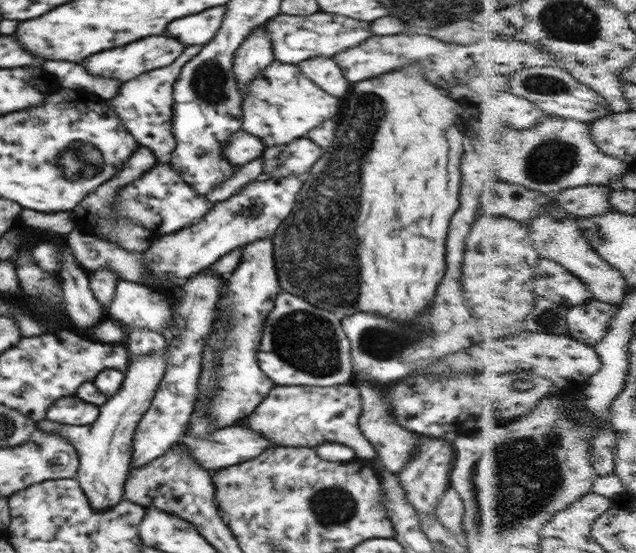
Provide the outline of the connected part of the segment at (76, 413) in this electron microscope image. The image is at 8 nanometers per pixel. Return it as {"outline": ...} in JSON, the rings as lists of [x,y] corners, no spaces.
{"outline":[[[60,398],[48,409],[48,420],[74,426],[92,424],[99,417],[99,407],[78,398]]]}

